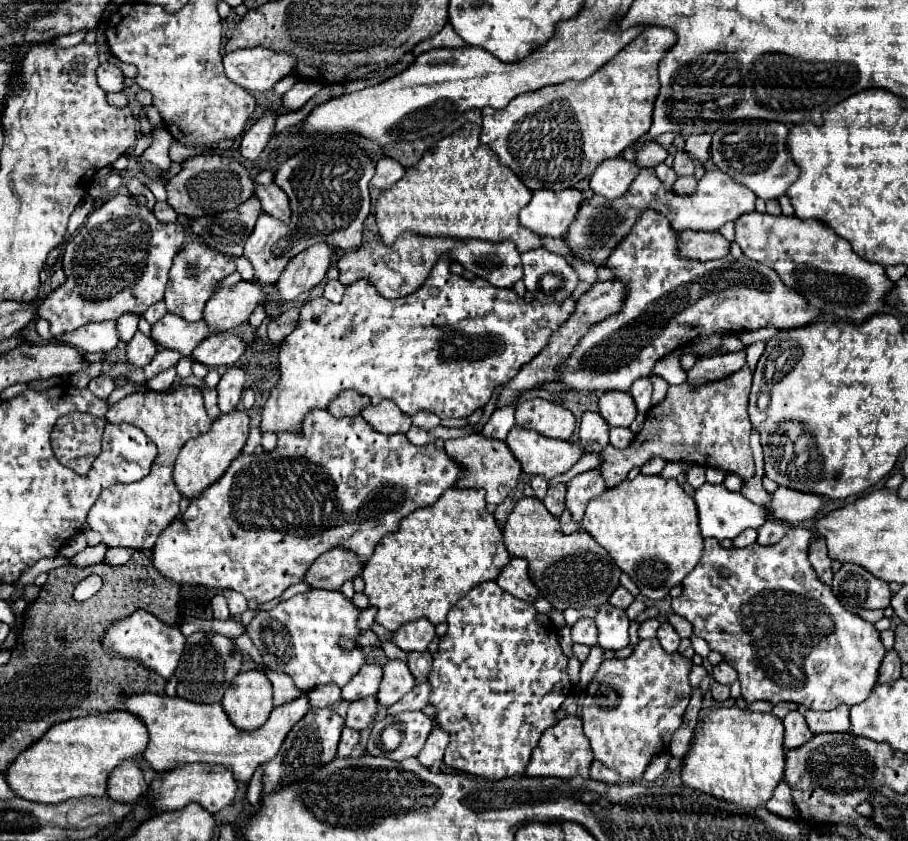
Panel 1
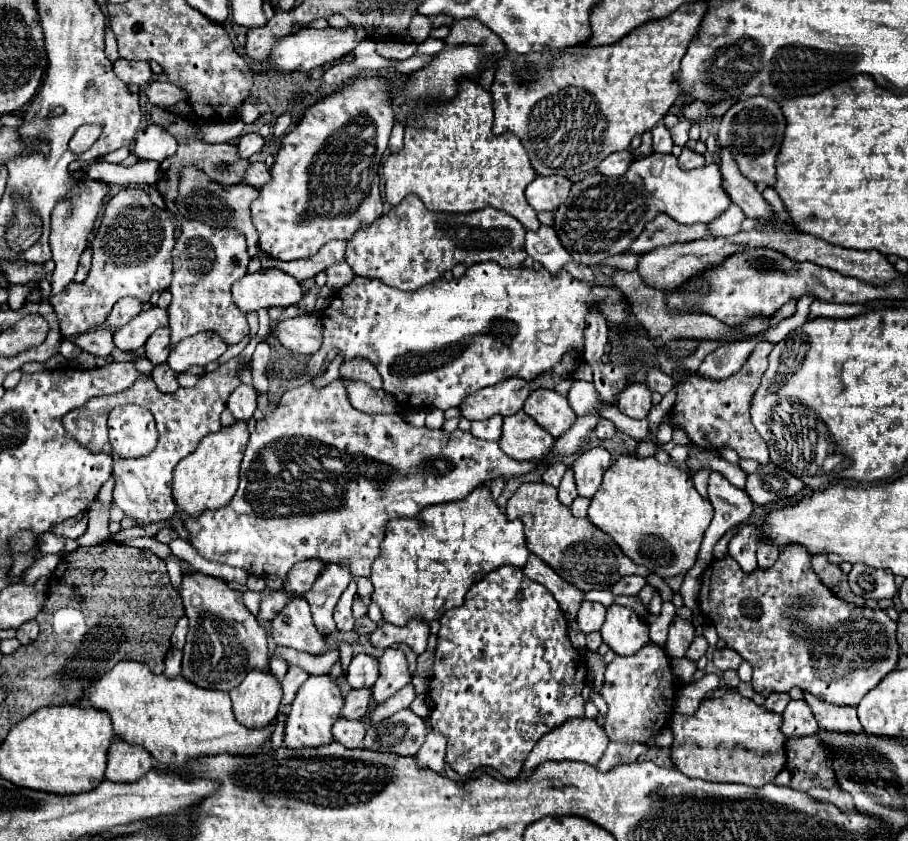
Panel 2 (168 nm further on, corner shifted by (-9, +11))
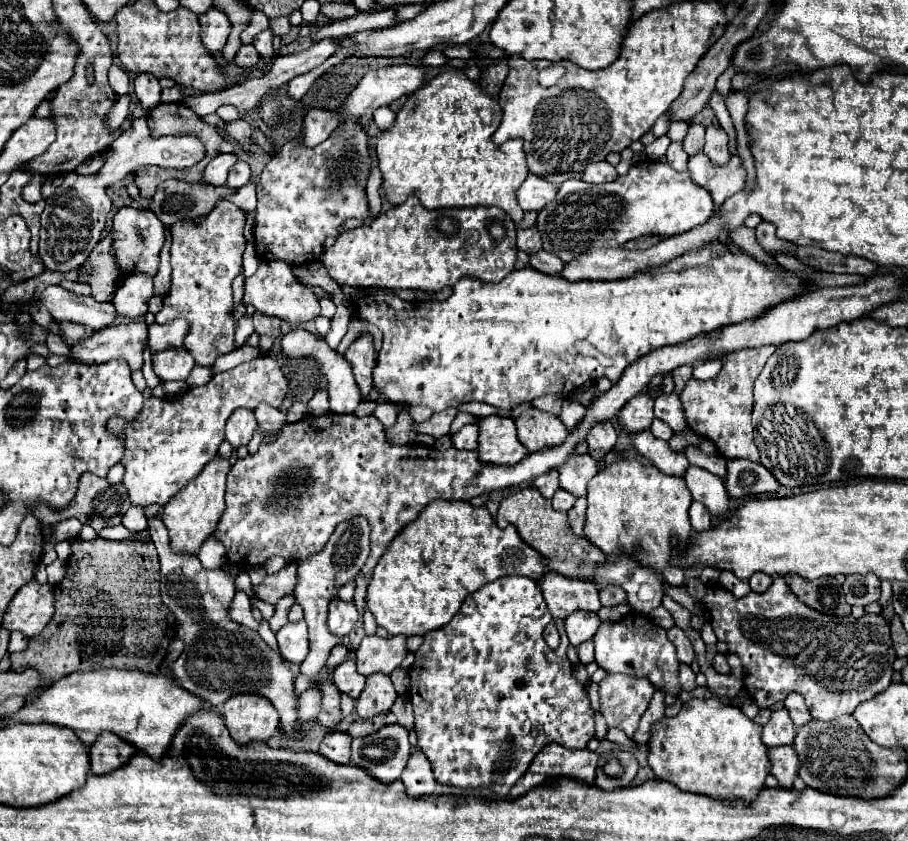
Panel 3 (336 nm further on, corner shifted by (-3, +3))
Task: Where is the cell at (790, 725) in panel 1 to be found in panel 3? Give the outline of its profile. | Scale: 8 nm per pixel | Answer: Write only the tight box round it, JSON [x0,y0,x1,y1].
[763,708,795,748]

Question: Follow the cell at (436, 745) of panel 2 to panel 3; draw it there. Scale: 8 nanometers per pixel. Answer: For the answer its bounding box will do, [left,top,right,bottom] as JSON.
[401,750,435,798]

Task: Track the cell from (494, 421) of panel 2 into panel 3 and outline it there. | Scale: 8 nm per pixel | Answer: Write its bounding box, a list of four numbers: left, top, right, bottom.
[451,424,479,450]

